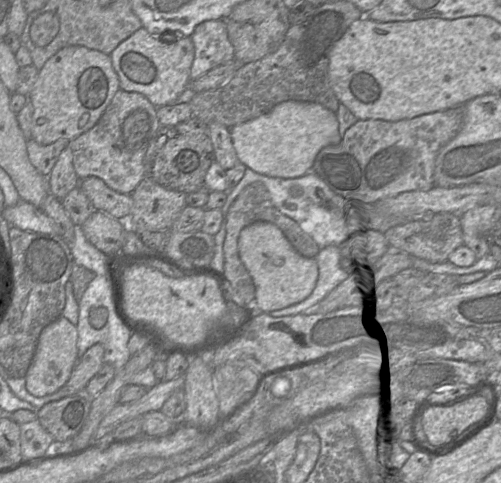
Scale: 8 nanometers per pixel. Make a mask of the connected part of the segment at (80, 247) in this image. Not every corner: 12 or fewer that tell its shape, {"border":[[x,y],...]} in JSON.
{"border":[[76,225],[74,262],[92,273],[78,302],[78,359],[94,344],[121,370],[131,333],[117,314],[116,261]]}

